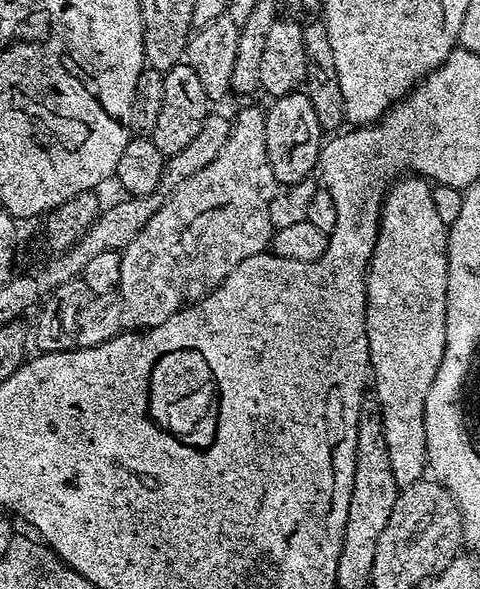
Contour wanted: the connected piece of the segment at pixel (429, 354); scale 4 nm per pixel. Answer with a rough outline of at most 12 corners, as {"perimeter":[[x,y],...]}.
{"perimeter":[[428,182],[386,190],[361,329],[392,480],[425,473],[445,227]]}

